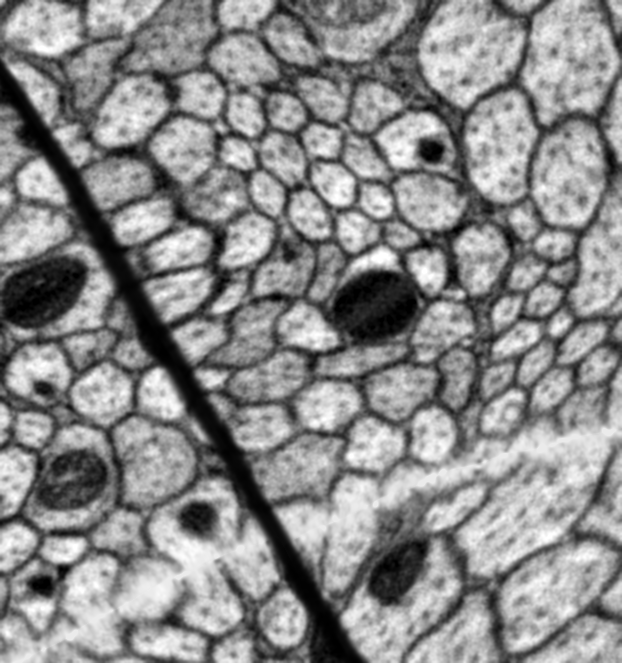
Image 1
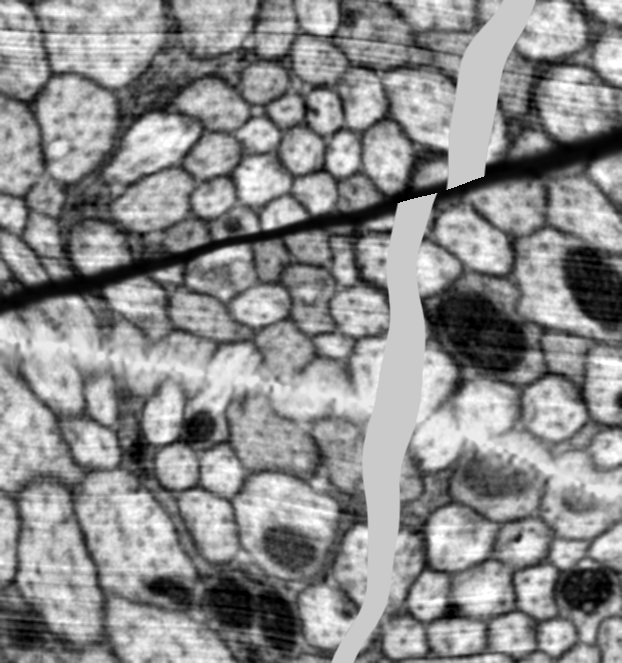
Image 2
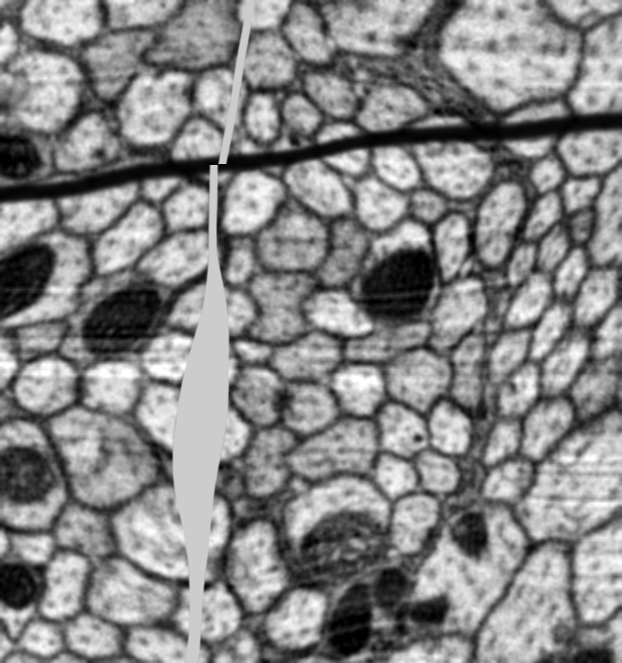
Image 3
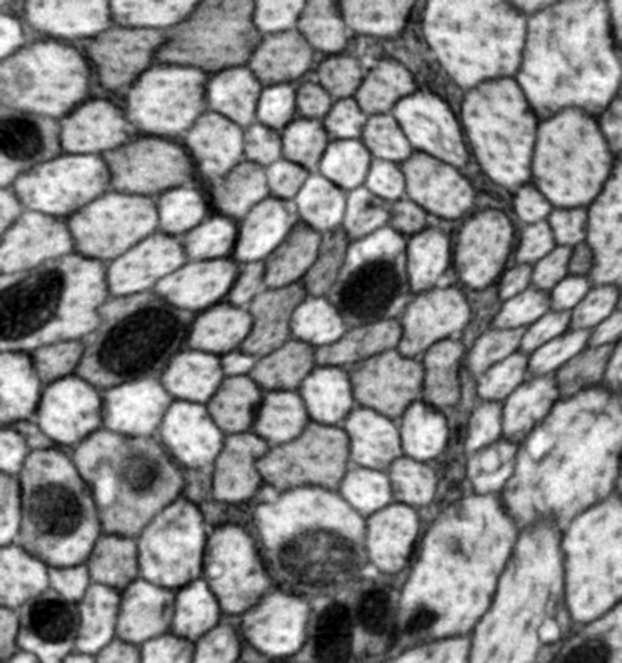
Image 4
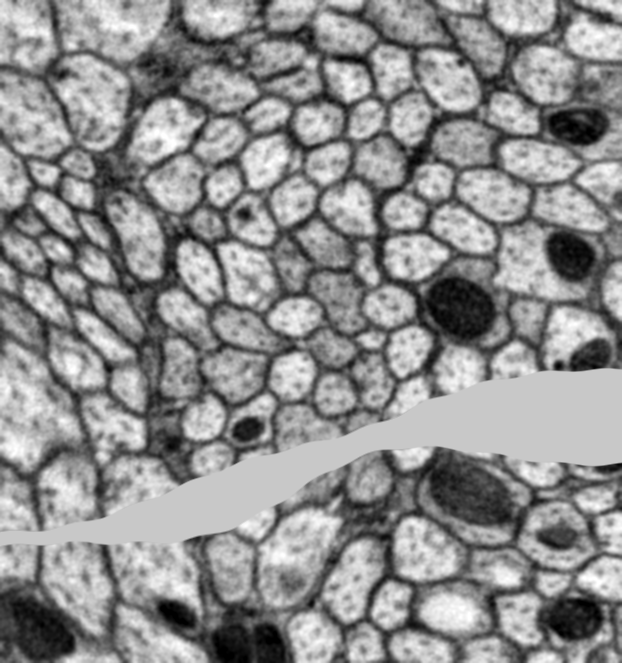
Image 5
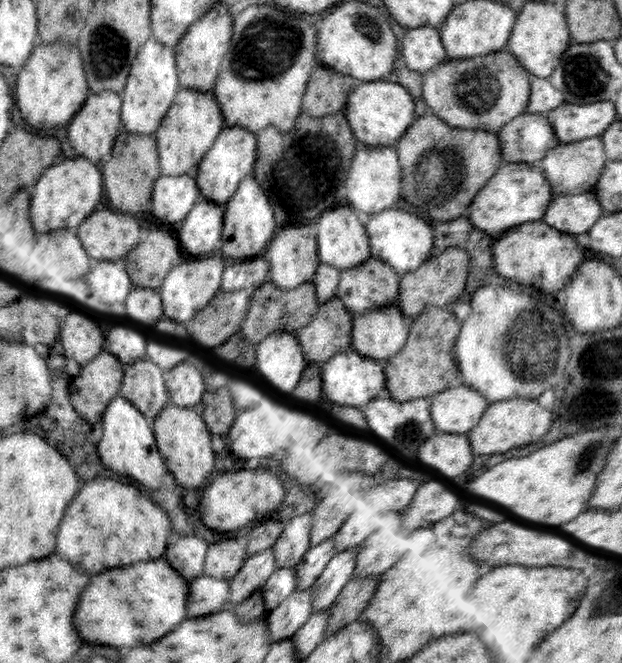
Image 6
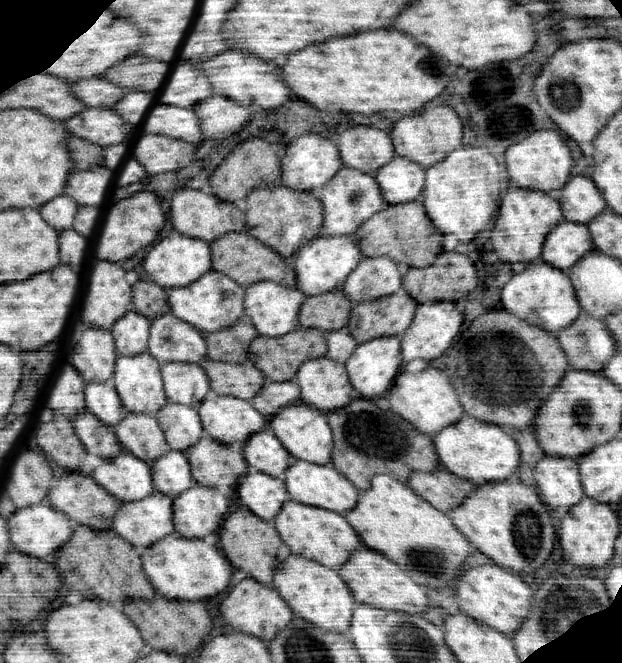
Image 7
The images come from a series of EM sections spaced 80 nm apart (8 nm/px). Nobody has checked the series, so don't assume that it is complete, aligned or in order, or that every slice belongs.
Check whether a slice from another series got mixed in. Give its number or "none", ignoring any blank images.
none

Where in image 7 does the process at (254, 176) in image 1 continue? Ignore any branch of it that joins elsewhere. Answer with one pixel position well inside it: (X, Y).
(181, 423)

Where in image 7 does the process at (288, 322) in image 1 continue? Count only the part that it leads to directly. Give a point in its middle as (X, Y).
(272, 307)

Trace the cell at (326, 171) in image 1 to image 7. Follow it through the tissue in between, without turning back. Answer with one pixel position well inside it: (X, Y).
(138, 380)

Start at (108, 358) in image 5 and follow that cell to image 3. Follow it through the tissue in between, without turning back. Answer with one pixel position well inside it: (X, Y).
(516, 398)

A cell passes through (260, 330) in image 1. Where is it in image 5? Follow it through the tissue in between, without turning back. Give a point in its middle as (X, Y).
(339, 292)

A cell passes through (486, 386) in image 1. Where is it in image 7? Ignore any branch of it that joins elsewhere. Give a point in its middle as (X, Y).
(156, 154)

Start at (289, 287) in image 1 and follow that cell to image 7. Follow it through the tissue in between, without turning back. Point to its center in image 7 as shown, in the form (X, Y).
(245, 380)

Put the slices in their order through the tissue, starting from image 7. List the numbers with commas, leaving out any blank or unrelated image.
7, 5, 2, 6, 4, 3, 1

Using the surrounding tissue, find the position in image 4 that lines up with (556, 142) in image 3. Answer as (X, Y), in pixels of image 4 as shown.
(526, 176)

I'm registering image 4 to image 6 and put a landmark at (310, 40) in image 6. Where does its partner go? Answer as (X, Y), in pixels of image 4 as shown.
(15, 344)

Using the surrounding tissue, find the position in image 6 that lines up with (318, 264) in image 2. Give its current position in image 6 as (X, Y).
(244, 308)

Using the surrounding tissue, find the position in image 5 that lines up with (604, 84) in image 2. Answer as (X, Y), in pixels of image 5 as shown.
(579, 62)

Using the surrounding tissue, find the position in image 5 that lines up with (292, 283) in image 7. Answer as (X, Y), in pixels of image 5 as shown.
(283, 345)

